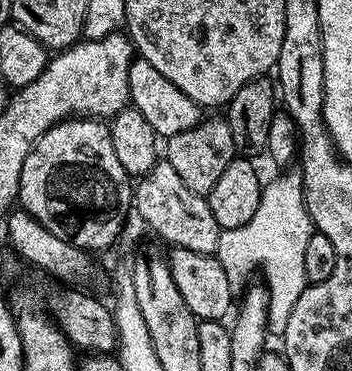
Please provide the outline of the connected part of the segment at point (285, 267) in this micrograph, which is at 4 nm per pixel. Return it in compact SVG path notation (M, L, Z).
M270 183L263 184L260 207L256 207L256 215L252 215L252 219L248 219L244 227L223 229L218 234L216 256L224 267L224 275L228 275L231 289L241 290L257 269L262 272L261 280L270 296L266 327L275 335L286 332L288 315L292 315L296 299L300 299L308 284L304 275L304 250L308 248L308 239L312 239L316 230L305 204L297 204L282 205L281 187Z

